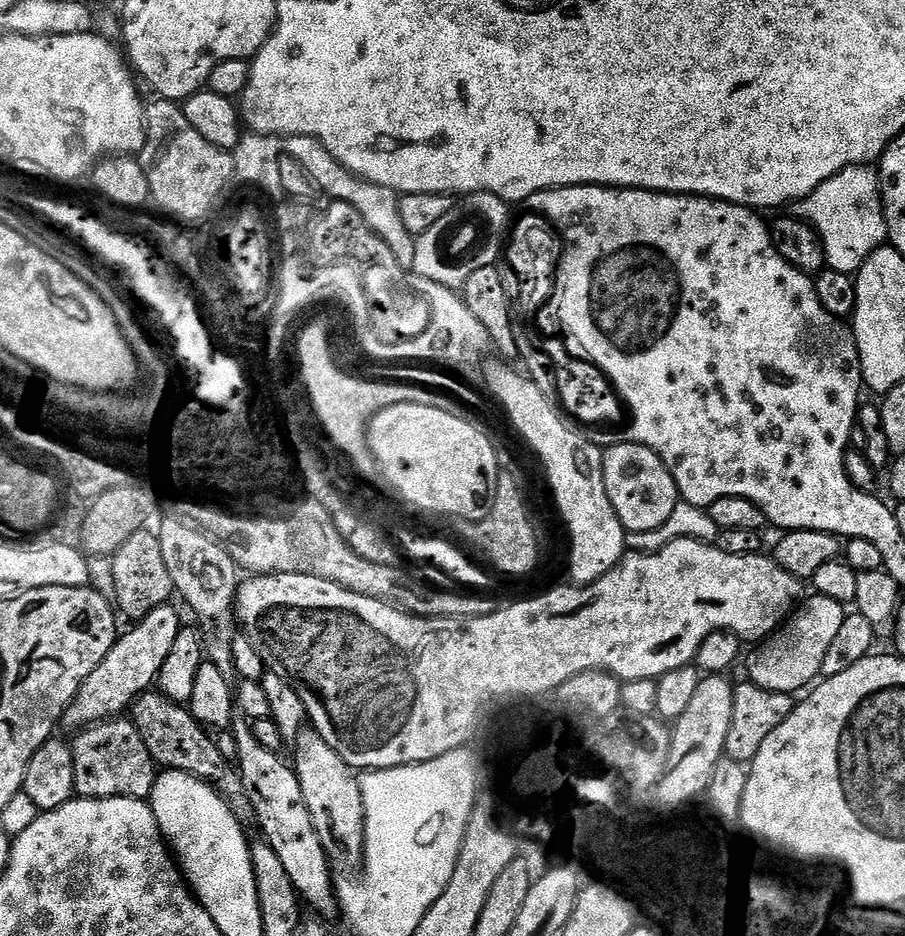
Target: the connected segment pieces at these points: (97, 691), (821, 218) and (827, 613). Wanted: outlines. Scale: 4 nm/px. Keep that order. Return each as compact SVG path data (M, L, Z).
M173 605L155 607L126 634L121 633L110 653L98 664L94 673L79 688L74 702L64 712L63 727L80 730L121 715L145 691L149 691L159 677L162 663L170 654L180 633L182 621Z
M855 164L834 174L834 178L826 178L822 186L795 205L794 212L820 233L824 263L839 272L859 272L866 258L888 240L884 199L880 197L880 174L867 164Z
M815 594L809 597L768 639L759 641L753 647L756 649L748 656L747 679L751 683L766 690L796 694L799 693L799 688L807 689L820 676L822 662L826 662L826 650L830 650L834 637L842 627L846 608L845 605L834 602L834 598Z

